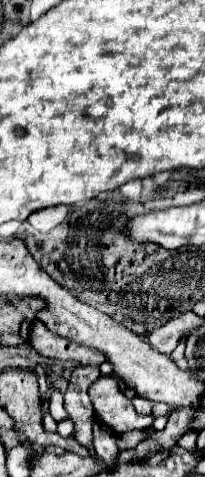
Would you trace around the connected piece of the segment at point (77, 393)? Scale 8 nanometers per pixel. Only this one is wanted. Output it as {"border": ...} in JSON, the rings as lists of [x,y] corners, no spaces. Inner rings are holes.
{"border":[[[80,366],[80,374],[72,374],[68,390],[64,394],[64,400],[66,400],[64,406],[70,414],[70,420],[74,422],[74,438],[90,450],[90,456],[94,456],[94,450],[92,450],[94,408],[90,406],[88,388],[90,388],[90,382],[94,382],[94,378],[98,376],[100,372],[96,368],[90,370],[90,366]],[[82,368],[86,368],[86,372],[82,372]]]}

